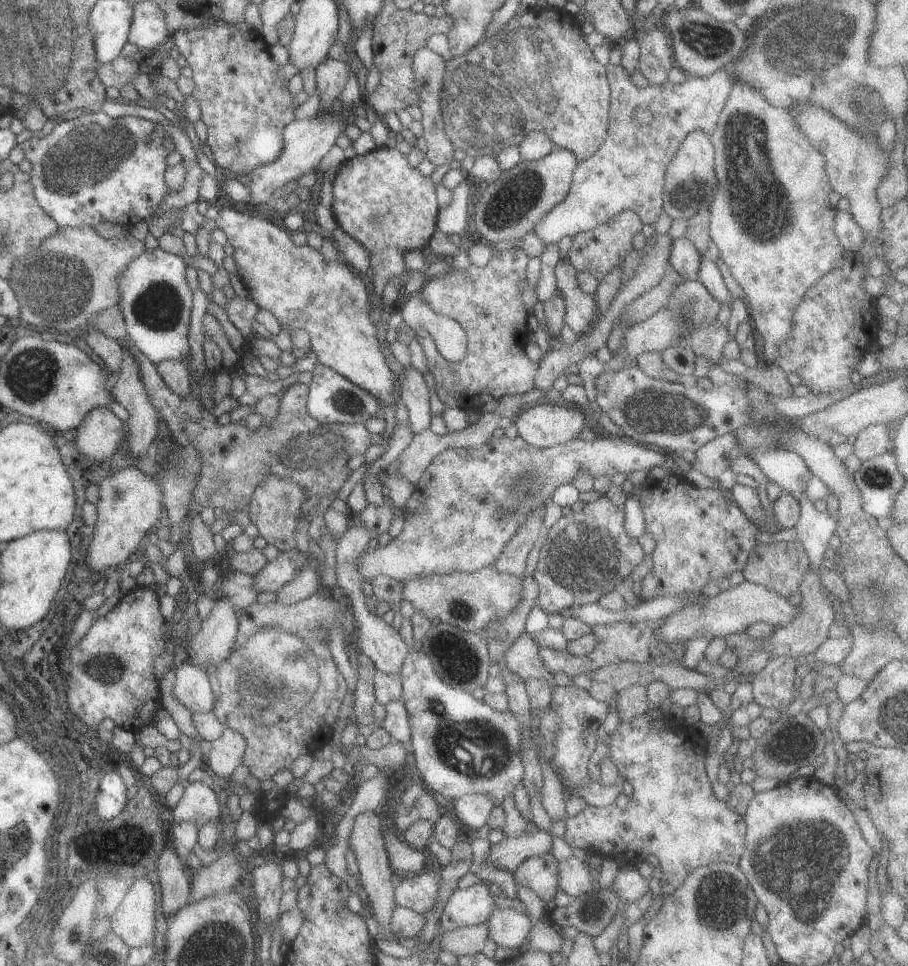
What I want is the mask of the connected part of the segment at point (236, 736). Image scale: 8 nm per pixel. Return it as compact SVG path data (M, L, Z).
M224 728L223 732L210 741L210 749L204 758L204 767L224 782L231 772L242 764L246 742L239 731Z

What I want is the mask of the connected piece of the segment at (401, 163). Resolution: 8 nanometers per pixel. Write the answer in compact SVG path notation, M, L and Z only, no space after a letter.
M392 144L343 160L332 180L330 212L337 226L369 253L378 253L387 247L396 248L403 254L409 250L421 251L436 229L438 210L435 185L431 179L421 175L417 168L409 167L406 156L394 149Z

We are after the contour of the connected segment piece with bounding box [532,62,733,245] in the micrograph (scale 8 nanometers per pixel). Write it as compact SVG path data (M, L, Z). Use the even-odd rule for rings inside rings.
M608 62L604 66L604 71L610 88L606 135L601 146L589 158L579 161L573 169L572 181L565 198L535 223L532 232L547 245L557 243L562 236L573 238L580 232L603 224L624 210L634 212L643 225L653 223L662 213L664 172L673 158L673 154L676 153L679 142L691 130L699 128L707 134L711 134L715 130L717 114L721 112L727 94L731 90L731 84L733 84L731 69L728 66L717 69L705 78L688 76L683 82L676 85L666 80L660 85L648 85L645 88L635 86L630 79L630 74L620 64L613 66Z

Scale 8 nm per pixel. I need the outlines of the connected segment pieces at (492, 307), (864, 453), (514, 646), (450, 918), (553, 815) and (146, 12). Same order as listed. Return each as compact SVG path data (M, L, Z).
M513 246L511 249L507 249L506 251L498 251L494 249L491 255L491 258L487 261L487 264L482 267L473 266L471 263L464 269L454 269L448 268L445 272L441 274L437 274L432 278L425 279L424 283L421 285L421 288L418 292L419 298L434 312L443 316L446 316L448 319L453 319L459 326L459 328L463 329L466 334L466 351L461 358L460 361L455 363L450 363L446 361L442 356L439 356L437 352L436 346L434 345L433 339L429 336L429 333L423 327L415 327L414 328L414 336L421 346L421 350L426 358L426 364L428 365L429 374L433 374L433 378L435 381L434 391L438 396L440 402L444 404L445 407L457 407L466 412L471 410L477 410L482 404L485 404L489 401L497 401L503 395L513 395L513 394L521 394L525 391L529 391L532 388L532 378L535 374L536 368L538 364L534 364L531 362L527 356L525 355L524 347L526 343L528 343L528 338L530 337L530 332L526 327L527 320L527 311L525 310L525 306L523 304L523 292L519 291L517 287L519 282L526 278L524 275L524 270L528 260L530 258L523 252L521 249Z
M875 423L867 425L855 435L852 454L860 461L864 461L887 452L890 447L891 432L887 424Z
M523 631L503 654L503 662L500 666L507 667L523 681L525 679L544 680L552 692L557 686L553 675L544 667L538 655L538 646Z
M478 883L464 889L455 889L444 904L439 917L442 932L457 927L484 923L496 907L493 896L487 890L487 884Z
M539 755L540 769L542 772L542 785L540 788L540 803L543 806L543 810L549 816L551 822L555 820L561 820L567 818L567 814L564 809L566 798L562 790L561 780L555 774L554 768L549 765Z
M151 1L132 3L127 42L140 49L153 49L170 39L159 5Z

